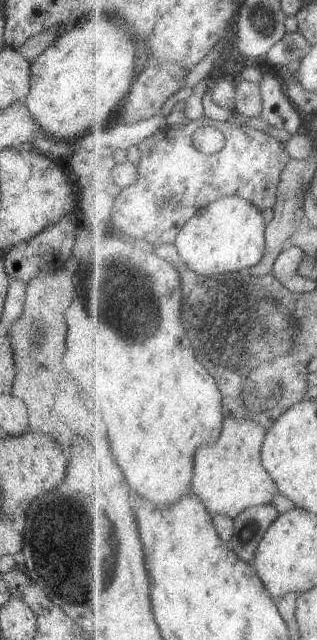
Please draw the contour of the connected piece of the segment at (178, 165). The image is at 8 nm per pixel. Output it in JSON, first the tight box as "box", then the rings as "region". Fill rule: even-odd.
{"box":[108,116,294,247],"region":[[[204,116],[199,120],[192,120],[184,128],[167,126],[156,135],[147,137],[140,143],[142,148],[142,179],[140,183],[130,188],[123,188],[122,193],[116,199],[113,217],[108,227],[126,234],[132,239],[148,239],[156,247],[164,243],[177,243],[178,235],[190,223],[190,220],[198,212],[206,209],[214,201],[224,199],[226,196],[240,196],[257,205],[262,211],[273,209],[275,211],[281,200],[281,185],[283,175],[288,164],[294,159],[286,143],[250,125],[239,126],[234,123],[221,122]],[[216,125],[227,133],[227,144],[217,154],[207,154],[200,151],[194,143],[194,133],[202,127]]]}

